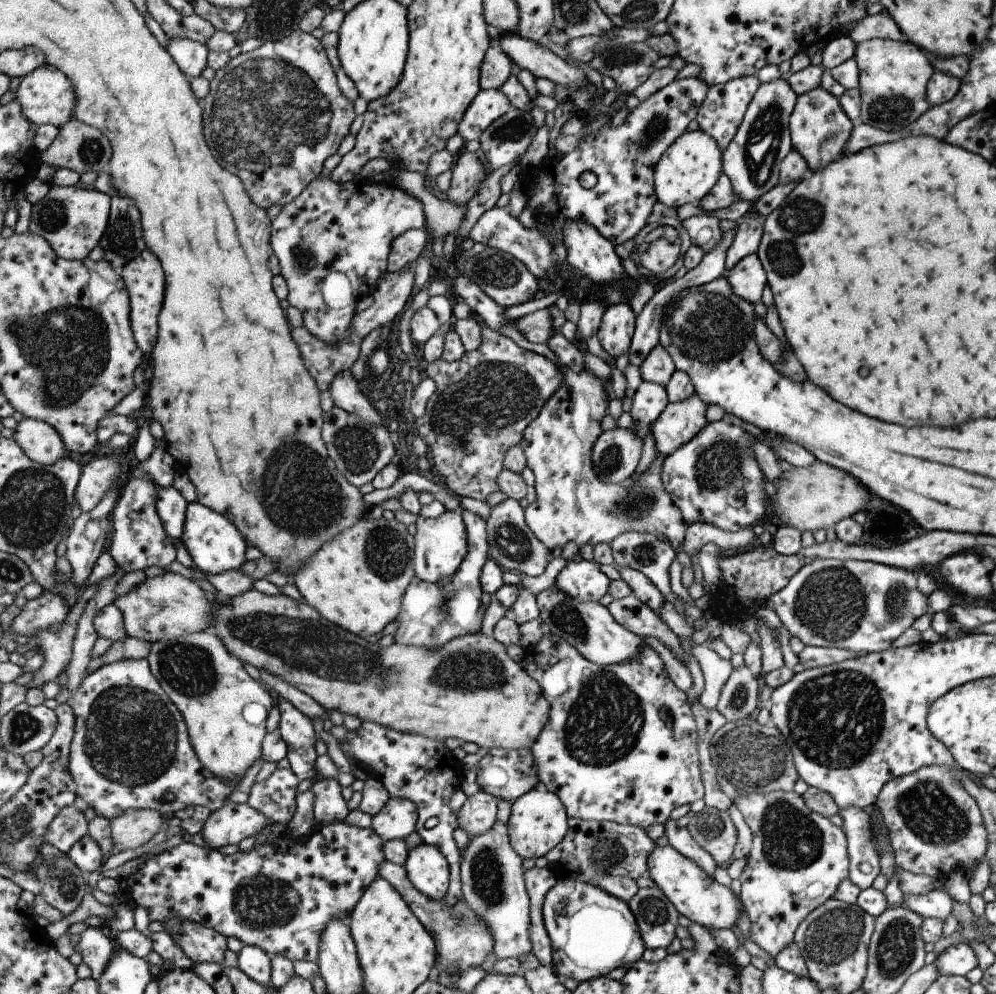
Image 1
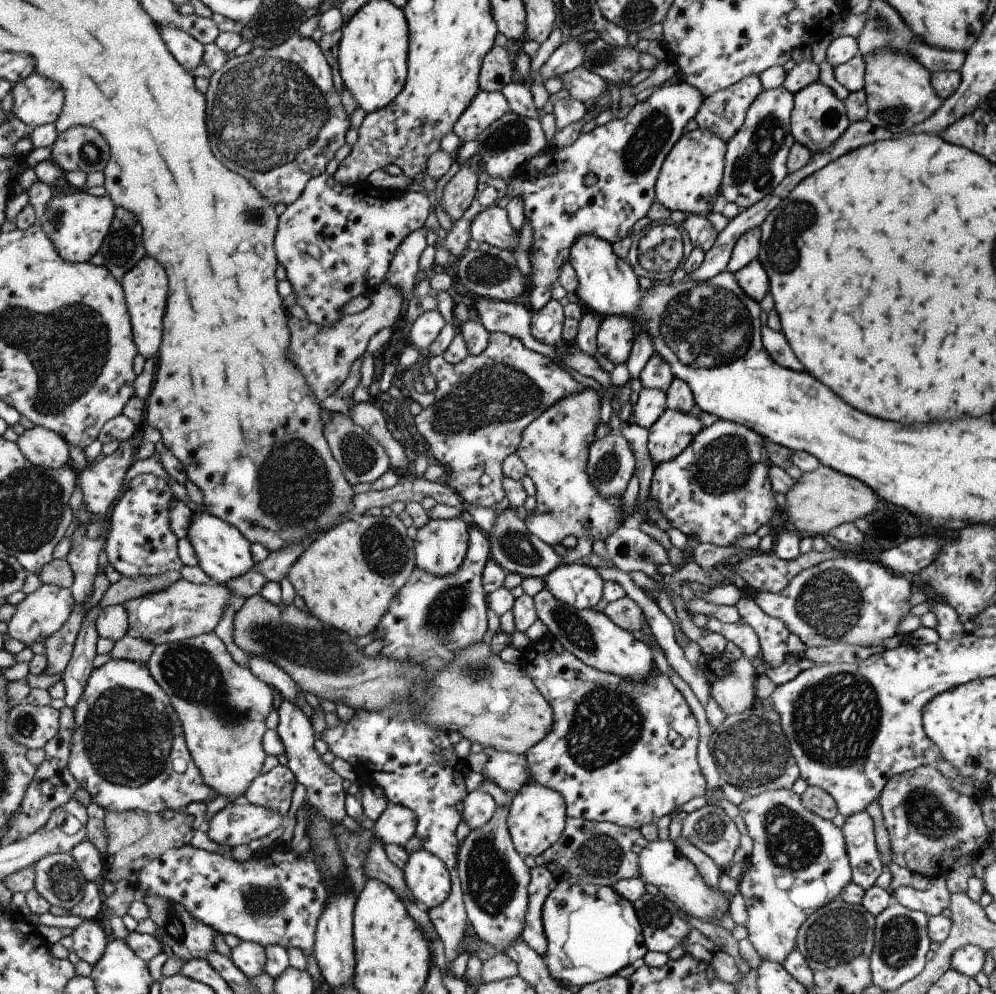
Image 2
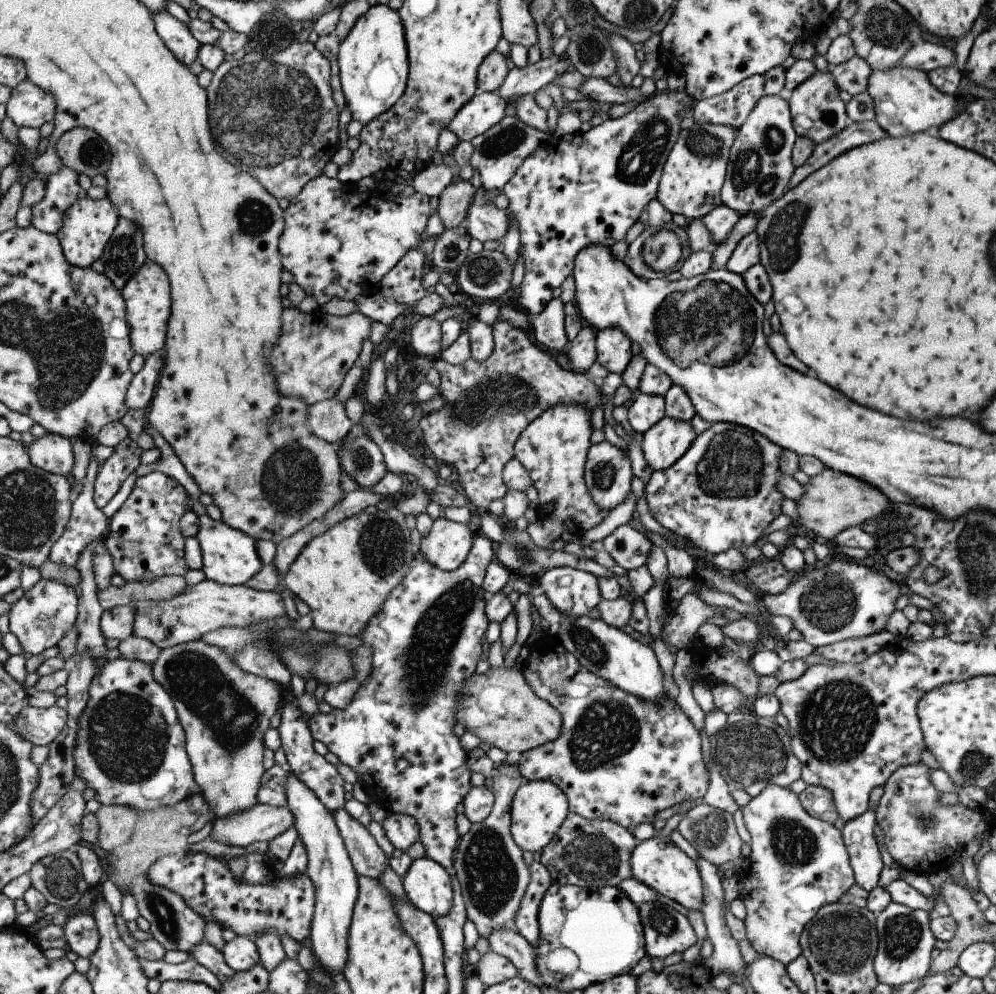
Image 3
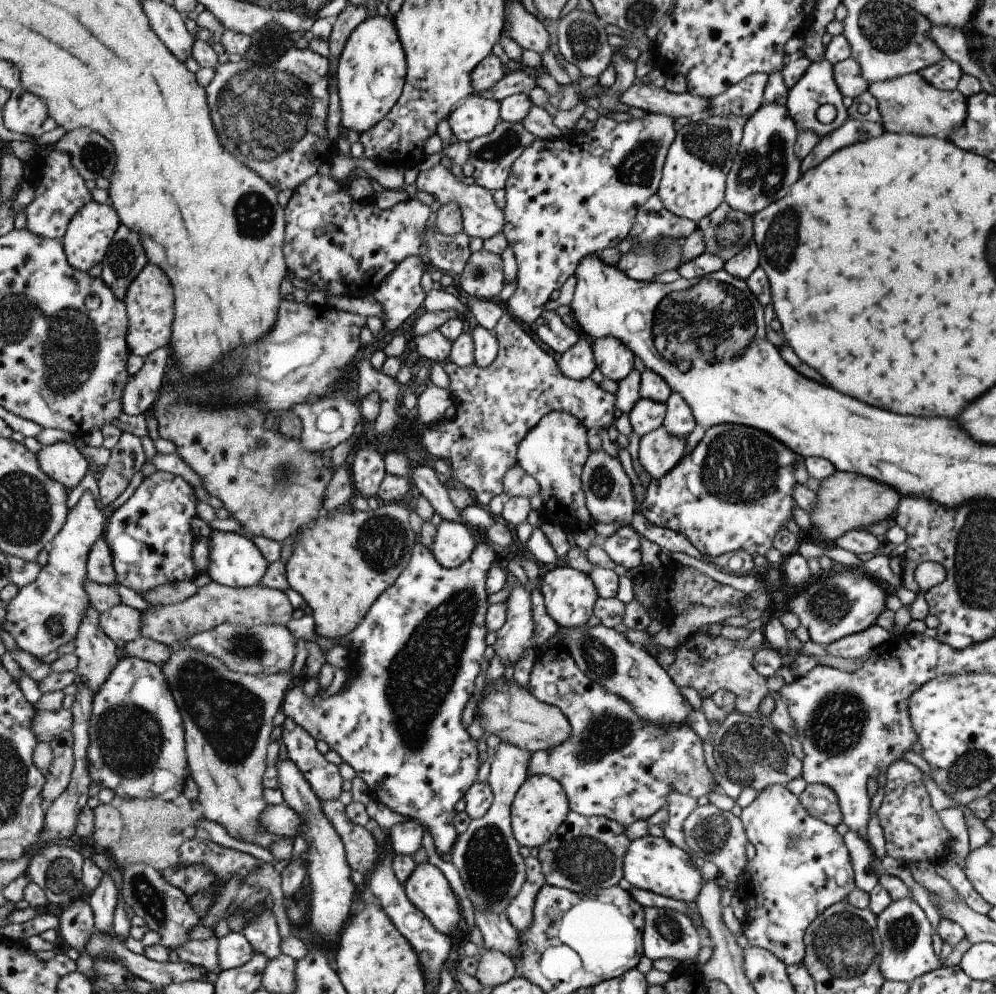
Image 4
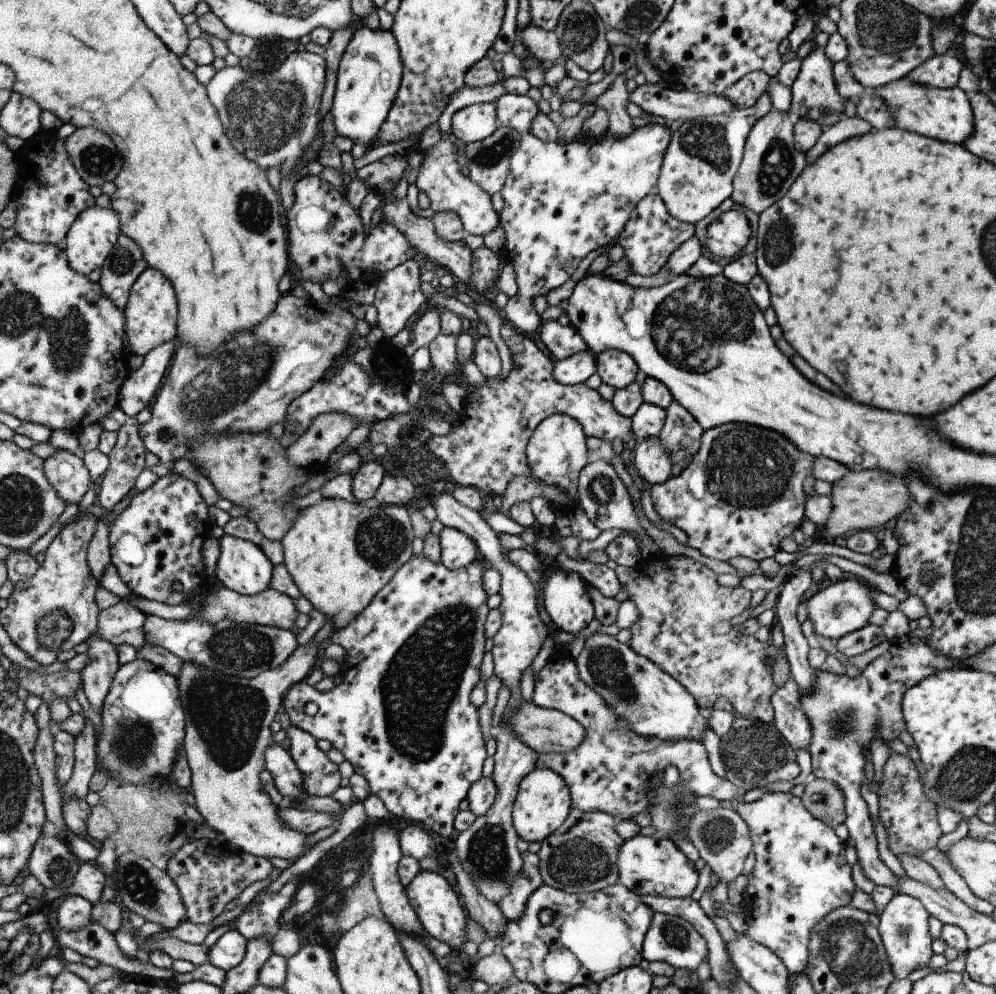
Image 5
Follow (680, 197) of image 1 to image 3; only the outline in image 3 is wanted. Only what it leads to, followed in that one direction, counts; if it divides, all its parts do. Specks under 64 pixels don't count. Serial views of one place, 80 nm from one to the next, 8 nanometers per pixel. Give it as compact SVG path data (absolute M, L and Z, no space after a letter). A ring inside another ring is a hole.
M695 124L687 130L679 130L677 140L662 167L656 200L671 215L680 214L690 220L701 219L715 206L720 205L720 190L725 178L729 148L737 132L723 124Z

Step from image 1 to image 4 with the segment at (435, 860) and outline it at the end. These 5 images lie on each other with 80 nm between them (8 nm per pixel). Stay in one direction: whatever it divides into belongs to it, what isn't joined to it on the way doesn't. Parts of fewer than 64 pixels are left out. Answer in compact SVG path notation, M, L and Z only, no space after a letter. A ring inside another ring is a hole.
M419 863L404 887L409 900L434 922L438 931L450 936L455 929L463 929L459 898L435 864Z

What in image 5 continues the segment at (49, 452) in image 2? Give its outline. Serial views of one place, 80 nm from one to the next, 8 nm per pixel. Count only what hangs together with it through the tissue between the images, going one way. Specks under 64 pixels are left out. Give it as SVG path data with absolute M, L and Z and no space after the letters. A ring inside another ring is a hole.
M57 449L45 459L44 469L49 482L52 482L65 502L75 502L79 506L92 485L89 468L83 459L69 450Z

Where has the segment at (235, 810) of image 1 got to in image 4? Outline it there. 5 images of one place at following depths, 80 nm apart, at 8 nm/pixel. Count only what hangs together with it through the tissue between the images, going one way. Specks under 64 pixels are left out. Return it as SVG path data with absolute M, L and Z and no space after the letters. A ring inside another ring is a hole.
M286 802L280 805L269 805L260 822L268 827L269 831L277 835L295 838L300 834L304 823L302 818Z

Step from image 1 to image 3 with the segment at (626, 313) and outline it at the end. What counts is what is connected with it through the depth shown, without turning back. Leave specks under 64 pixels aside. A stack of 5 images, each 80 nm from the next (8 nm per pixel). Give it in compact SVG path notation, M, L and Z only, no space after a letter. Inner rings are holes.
M617 328L595 332L596 361L609 373L623 373L631 360L631 342Z

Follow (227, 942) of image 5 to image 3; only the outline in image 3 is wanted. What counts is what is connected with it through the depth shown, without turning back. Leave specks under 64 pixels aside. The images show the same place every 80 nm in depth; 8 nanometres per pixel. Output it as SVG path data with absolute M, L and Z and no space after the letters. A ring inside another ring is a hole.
M236 936L223 947L226 961L238 973L251 970L262 962L257 943L251 937Z

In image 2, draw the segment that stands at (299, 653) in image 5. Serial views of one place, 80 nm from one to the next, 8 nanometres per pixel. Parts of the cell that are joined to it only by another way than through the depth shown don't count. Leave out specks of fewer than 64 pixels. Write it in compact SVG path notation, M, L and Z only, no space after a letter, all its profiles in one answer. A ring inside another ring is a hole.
M215 632L181 641L179 644L157 645L147 665L153 678L167 692L176 707L184 727L189 752L200 768L205 783L228 803L247 800L247 794L253 782L260 777L259 772L267 758L264 748L264 737L267 733L265 718L278 707L280 699L276 691L263 679L258 678L252 670L239 666L231 658L225 642Z

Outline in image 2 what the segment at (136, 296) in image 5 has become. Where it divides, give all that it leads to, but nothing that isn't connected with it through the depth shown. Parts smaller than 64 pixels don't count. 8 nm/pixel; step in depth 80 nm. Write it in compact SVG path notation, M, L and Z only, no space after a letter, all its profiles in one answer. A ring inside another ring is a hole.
M147 256L137 264L135 269L125 274L121 283L124 287L125 298L128 300L129 314L132 316L134 342L138 351L145 358L157 357L164 340L164 322L167 302L169 302L169 286L167 272L155 258Z

